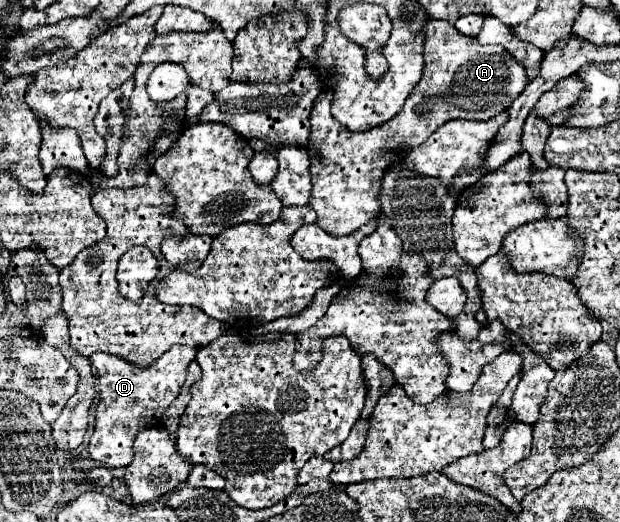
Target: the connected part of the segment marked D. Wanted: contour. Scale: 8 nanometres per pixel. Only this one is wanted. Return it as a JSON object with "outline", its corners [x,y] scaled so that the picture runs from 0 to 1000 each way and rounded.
{"outline":[[[276,665],[247,699],[221,703],[189,680],[150,676],[144,692],[160,718],[163,764],[153,784],[153,822],[144,845],[144,872],[173,895],[205,895],[215,879],[211,852],[221,826],[260,814],[260,799],[289,757],[302,703],[315,680],[315,665]]]}

